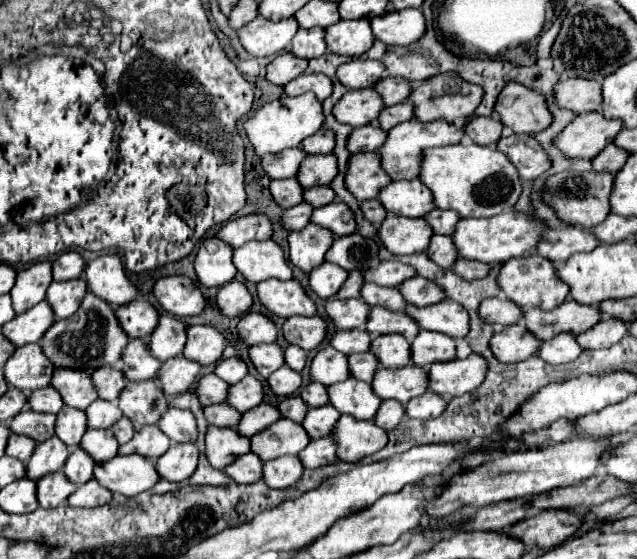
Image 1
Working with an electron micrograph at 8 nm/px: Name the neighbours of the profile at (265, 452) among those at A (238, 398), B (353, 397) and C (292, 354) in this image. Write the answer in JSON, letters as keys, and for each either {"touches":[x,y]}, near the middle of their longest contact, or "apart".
{"A":"apart","B":"apart","C":"apart"}

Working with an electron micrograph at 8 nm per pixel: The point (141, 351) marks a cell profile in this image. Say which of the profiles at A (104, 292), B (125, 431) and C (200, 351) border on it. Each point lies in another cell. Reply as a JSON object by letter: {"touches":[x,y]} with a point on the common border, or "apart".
{"A":"apart","B":"apart","C":"apart"}

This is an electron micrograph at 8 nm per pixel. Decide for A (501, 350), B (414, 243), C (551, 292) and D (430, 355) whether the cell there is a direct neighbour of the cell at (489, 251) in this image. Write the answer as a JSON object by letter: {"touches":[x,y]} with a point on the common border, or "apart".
{"A":"apart","B":"apart","C":{"touches":[511,258]},"D":"apart"}

